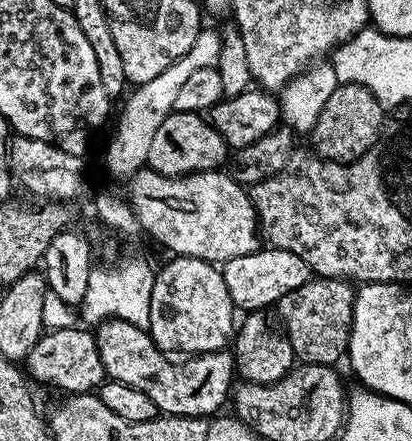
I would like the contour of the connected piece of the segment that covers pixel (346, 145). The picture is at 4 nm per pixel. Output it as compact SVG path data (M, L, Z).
M339 84L321 113L317 129L310 134L310 140L316 144L315 152L325 161L350 162L367 158L384 133L384 113L384 104L366 87Z

